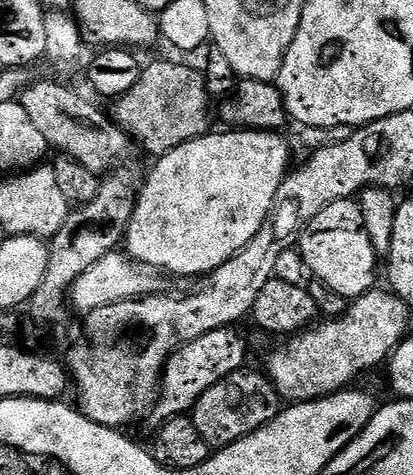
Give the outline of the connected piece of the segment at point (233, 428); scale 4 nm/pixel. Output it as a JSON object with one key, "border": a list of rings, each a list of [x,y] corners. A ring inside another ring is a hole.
{"border":[[[242,369],[232,371],[223,381],[211,385],[207,393],[194,405],[191,418],[199,433],[209,442],[210,448],[230,447],[235,441],[255,433],[267,425],[283,409],[283,400],[268,374]]]}

